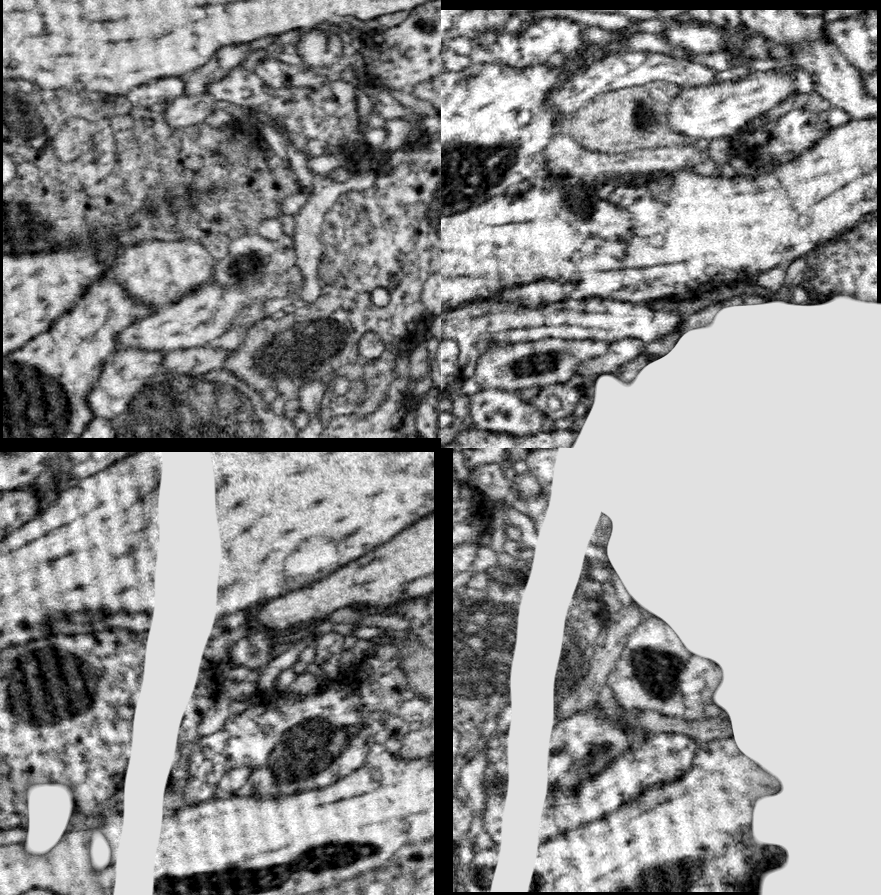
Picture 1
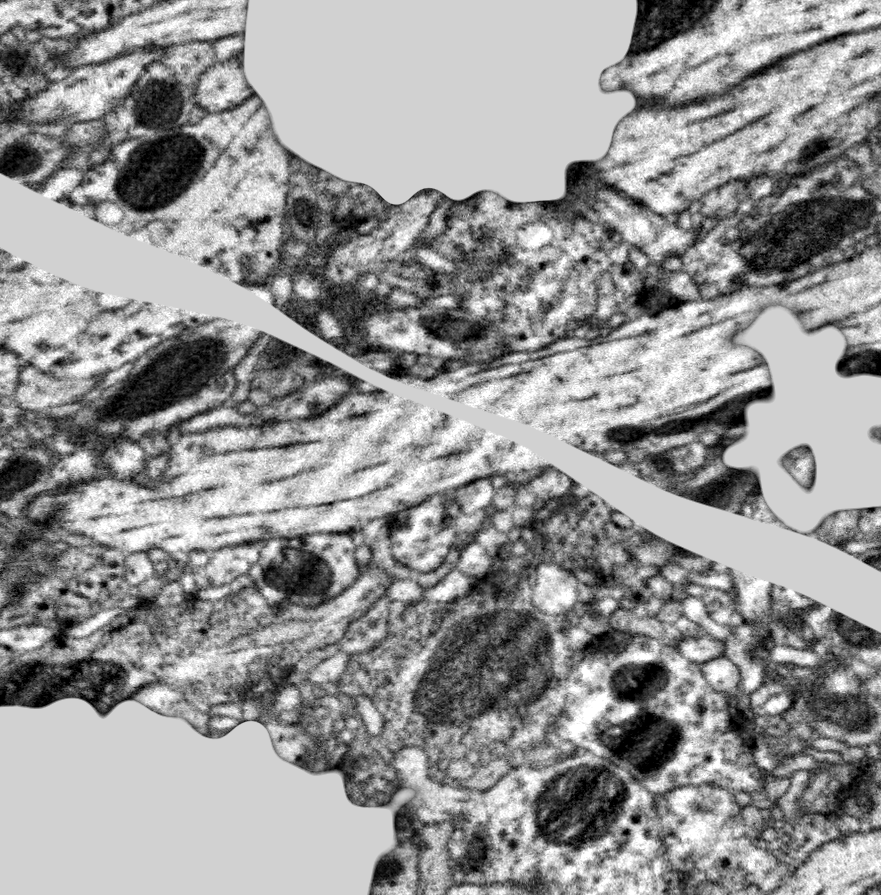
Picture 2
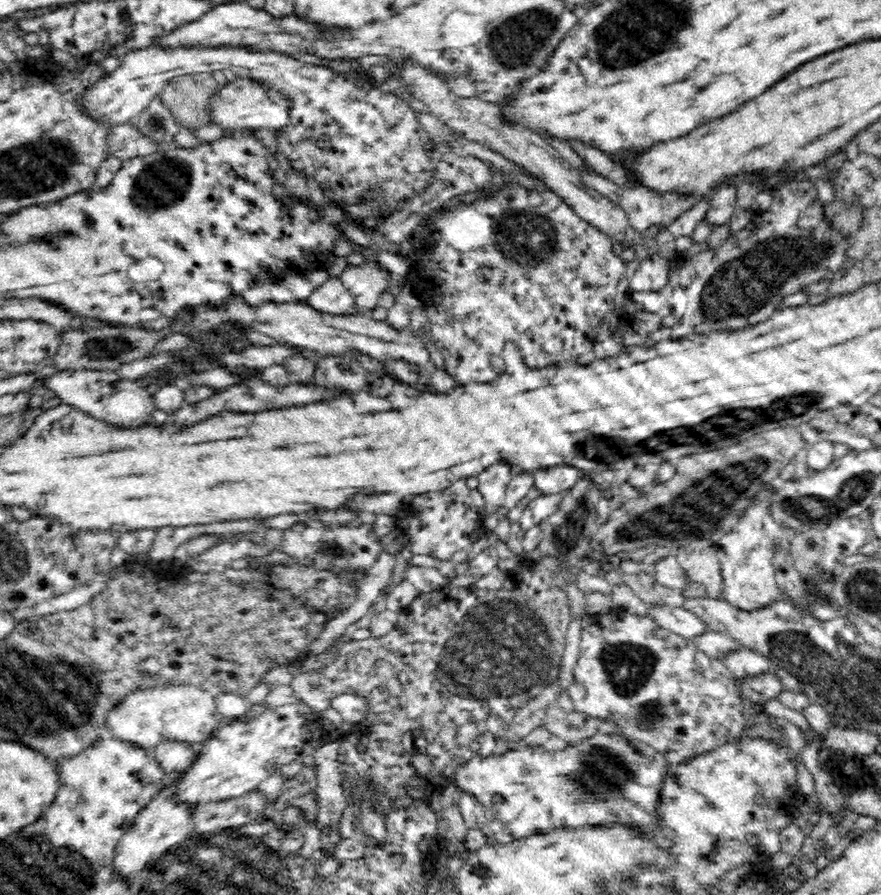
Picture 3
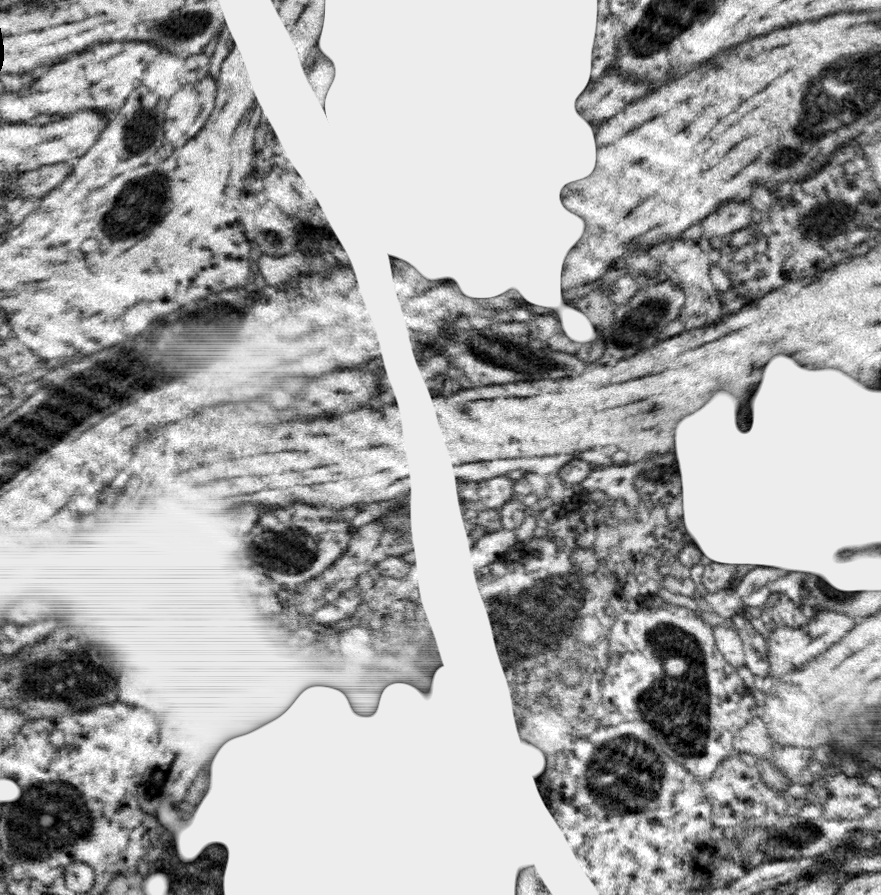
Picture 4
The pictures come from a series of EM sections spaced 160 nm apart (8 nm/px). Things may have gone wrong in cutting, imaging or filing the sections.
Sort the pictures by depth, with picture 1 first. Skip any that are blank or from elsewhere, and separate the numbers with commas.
1, 3, 2, 4

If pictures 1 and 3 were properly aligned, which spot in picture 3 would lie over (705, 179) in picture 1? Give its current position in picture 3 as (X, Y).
(282, 169)

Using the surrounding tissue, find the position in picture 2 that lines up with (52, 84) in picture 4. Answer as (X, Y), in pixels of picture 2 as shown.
(48, 51)

